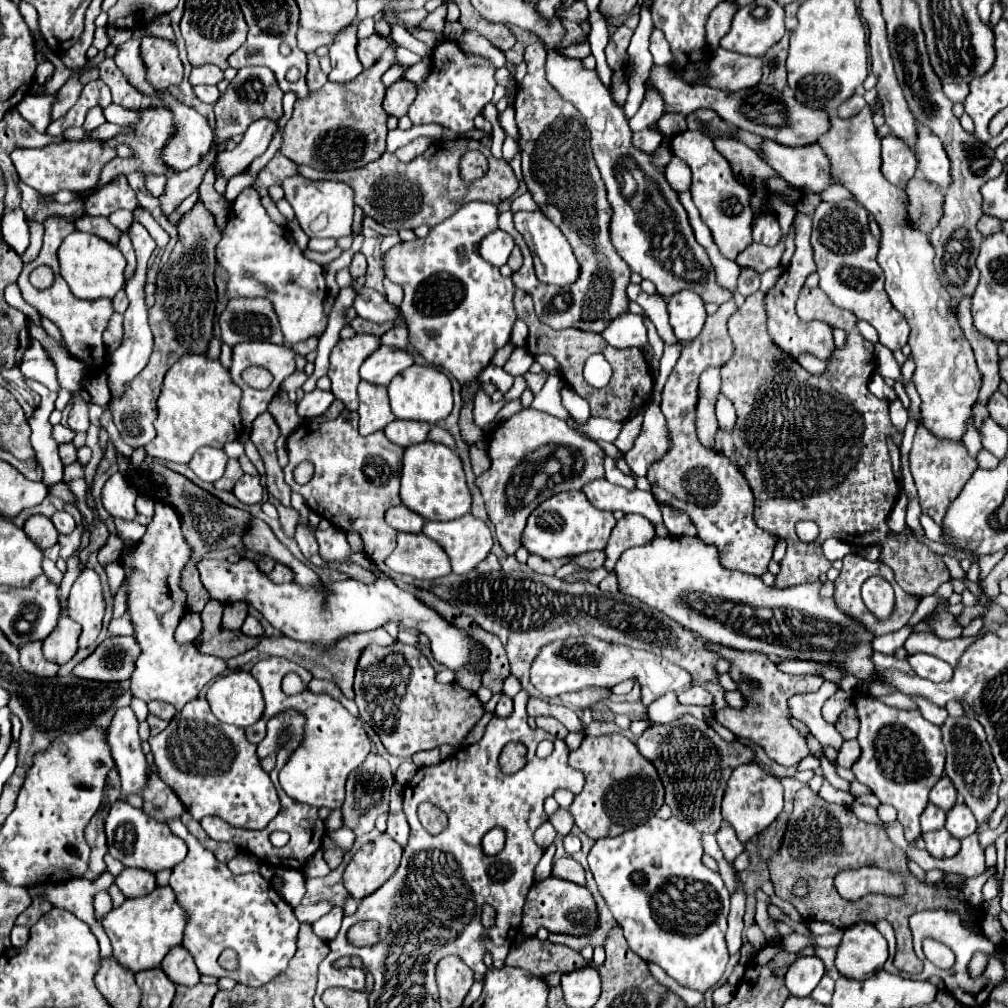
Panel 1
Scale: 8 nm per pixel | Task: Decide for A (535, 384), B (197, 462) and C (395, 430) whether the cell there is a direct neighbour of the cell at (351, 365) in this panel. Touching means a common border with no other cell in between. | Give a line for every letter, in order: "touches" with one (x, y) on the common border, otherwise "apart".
A: apart
B: apart
C: apart

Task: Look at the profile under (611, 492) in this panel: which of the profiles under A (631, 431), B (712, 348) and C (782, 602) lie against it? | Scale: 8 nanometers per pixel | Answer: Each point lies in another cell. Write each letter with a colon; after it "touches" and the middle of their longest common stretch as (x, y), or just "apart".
A: apart
B: touches (655, 498)
C: touches (662, 536)

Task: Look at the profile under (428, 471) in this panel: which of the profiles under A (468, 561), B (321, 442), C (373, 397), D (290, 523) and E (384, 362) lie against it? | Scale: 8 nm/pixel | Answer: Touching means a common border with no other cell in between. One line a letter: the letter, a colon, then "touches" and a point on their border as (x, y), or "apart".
A: touches (450, 519)
B: touches (401, 476)
C: apart
D: apart
E: apart

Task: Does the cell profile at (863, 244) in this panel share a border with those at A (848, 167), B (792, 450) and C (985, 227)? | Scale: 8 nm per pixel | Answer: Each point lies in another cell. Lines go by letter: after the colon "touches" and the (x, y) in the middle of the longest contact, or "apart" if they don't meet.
A: touches (888, 295)
B: touches (838, 305)
C: apart

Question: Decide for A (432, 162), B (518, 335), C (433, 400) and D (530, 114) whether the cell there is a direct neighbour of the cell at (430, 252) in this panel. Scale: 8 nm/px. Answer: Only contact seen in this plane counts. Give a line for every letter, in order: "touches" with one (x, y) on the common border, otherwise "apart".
A: touches (463, 205)
B: touches (511, 329)
C: touches (438, 367)
D: touches (514, 282)

